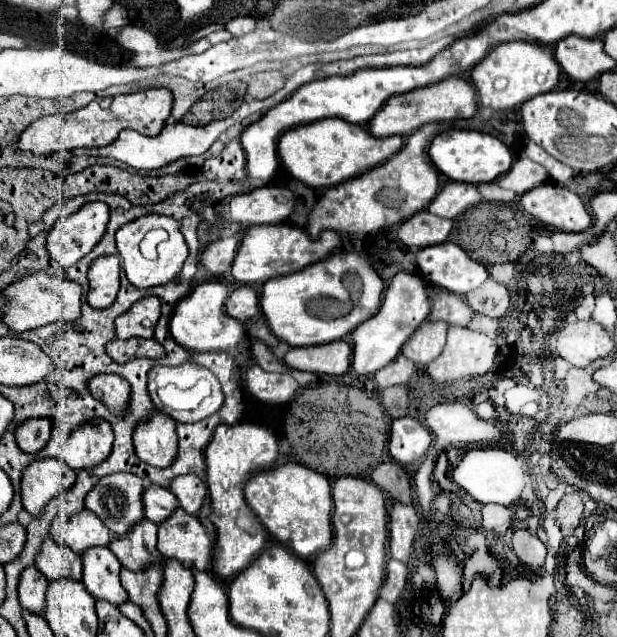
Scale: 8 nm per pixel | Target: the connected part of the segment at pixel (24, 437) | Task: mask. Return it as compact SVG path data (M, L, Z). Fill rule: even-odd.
M46 418L28 420L26 424L20 424L16 430L18 448L26 454L36 454L50 440L50 430L52 430L52 426Z

